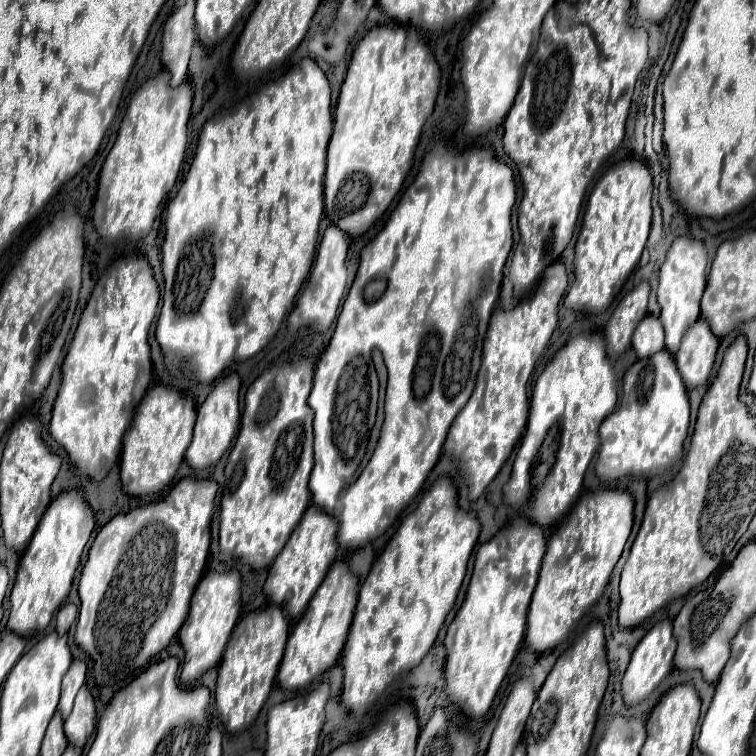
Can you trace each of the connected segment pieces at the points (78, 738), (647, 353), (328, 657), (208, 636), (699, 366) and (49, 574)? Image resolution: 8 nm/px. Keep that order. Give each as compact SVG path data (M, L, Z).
M83 685L75 697L71 715L65 719L65 735L71 745L83 747L95 731L95 703L89 689Z
M647 315L635 329L633 333L633 339L631 339L631 345L637 353L639 359L645 359L645 357L651 357L653 353L661 351L663 349L663 325L657 317L653 315Z
M335 561L321 583L321 589L309 601L309 609L303 613L295 629L291 631L285 647L285 655L279 667L277 681L283 689L301 689L307 687L313 679L317 679L323 671L327 671L339 659L349 625L353 621L355 605L359 595L359 579L349 571L345 561Z
M237 569L231 571L209 571L195 589L191 599L191 611L179 629L179 643L185 649L185 663L181 671L183 681L199 679L207 669L215 667L225 651L229 635L239 619L241 611L241 575Z
M699 317L695 325L685 331L681 347L675 353L675 361L687 389L707 383L715 363L717 347L719 339L711 333L711 327L703 317Z
M63 491L49 503L49 509L45 509L45 517L41 517L41 525L37 525L37 533L29 543L29 549L25 549L19 561L17 579L11 591L11 631L21 637L29 637L37 631L43 631L51 623L53 613L69 595L75 569L93 527L95 517L81 491Z

